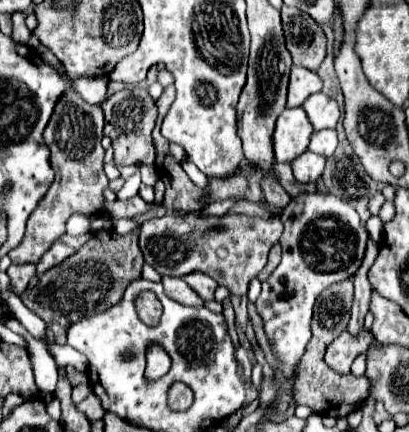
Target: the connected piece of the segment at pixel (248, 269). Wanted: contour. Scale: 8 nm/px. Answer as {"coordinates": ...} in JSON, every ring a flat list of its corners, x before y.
{"coordinates":[[190,211,182,217,164,215,148,219,140,225,140,249,144,261,152,265,160,275,184,277,194,271,210,275,218,285,230,289,236,297,246,297,248,285,264,269,268,251,280,241,282,221,278,217,248,217,248,215,202,215]]}

